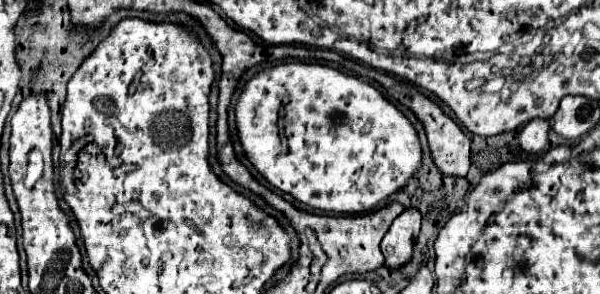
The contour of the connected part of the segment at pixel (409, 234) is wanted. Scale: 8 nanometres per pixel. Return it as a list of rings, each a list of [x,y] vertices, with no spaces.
[[[406,208],[390,226],[382,240],[382,254],[388,268],[402,268],[412,258],[412,246],[420,232],[422,214],[416,208]]]

